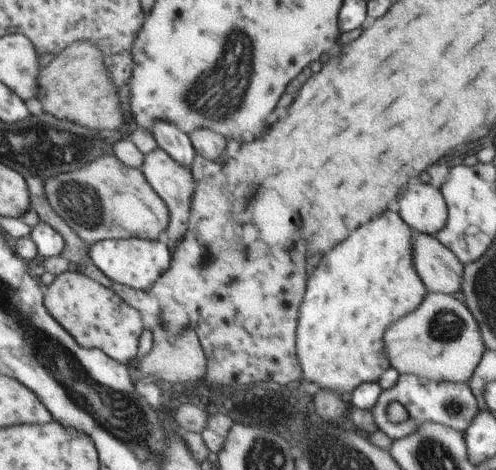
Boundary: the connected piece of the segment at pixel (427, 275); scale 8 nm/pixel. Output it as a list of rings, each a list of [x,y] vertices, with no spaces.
[[[414,233],[413,263],[428,292],[453,295],[461,289],[464,265],[437,237]]]

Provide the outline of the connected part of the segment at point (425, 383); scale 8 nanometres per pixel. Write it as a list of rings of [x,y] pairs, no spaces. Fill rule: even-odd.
[[[413,374],[399,375],[396,384],[390,389],[384,389],[378,402],[371,409],[377,428],[385,432],[390,438],[399,439],[414,432],[422,423],[433,422],[455,428],[464,432],[478,412],[476,398],[466,383],[444,383],[433,381]],[[391,402],[400,402],[408,412],[408,418],[403,422],[393,423],[386,415],[386,408]]]

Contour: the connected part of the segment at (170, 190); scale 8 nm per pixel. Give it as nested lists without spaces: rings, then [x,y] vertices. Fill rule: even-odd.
[[[157,147],[149,154],[145,154],[140,168],[150,186],[164,199],[169,210],[169,225],[166,232],[170,238],[170,249],[174,250],[177,242],[186,234],[189,216],[191,215],[191,202],[195,192],[191,167],[183,167],[177,163],[163,148]]]

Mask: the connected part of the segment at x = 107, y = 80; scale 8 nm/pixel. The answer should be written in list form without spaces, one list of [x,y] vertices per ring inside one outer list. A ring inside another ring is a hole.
[[[84,39],[69,44],[48,66],[42,68],[37,79],[39,96],[36,100],[41,102],[44,112],[49,115],[100,132],[123,128],[124,112],[118,95],[120,88],[109,75],[102,51],[96,43]]]

